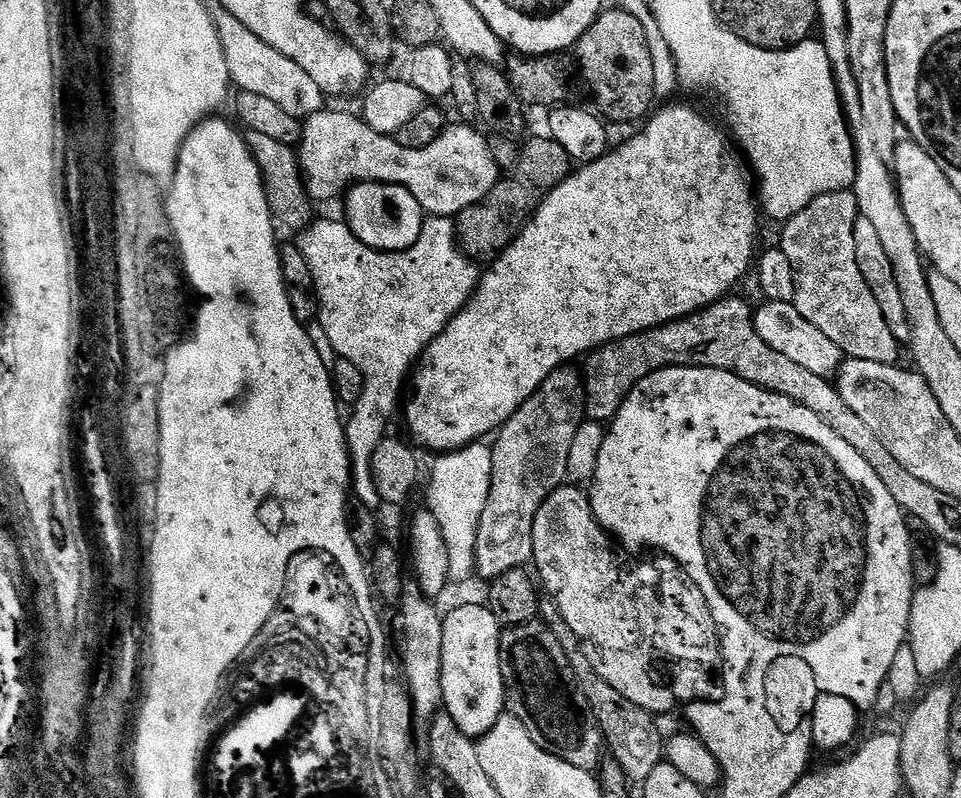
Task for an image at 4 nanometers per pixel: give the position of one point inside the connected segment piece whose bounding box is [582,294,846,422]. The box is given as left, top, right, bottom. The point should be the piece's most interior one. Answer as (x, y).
(724, 337)

